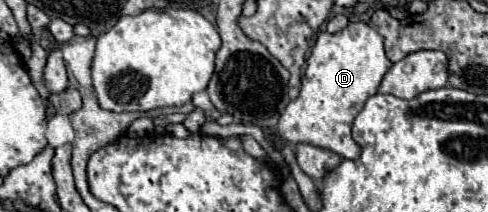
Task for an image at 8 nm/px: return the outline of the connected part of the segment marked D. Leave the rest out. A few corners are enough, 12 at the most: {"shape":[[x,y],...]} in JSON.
{"shape":[[368,23],[320,33],[278,133],[358,159],[390,69]]}

